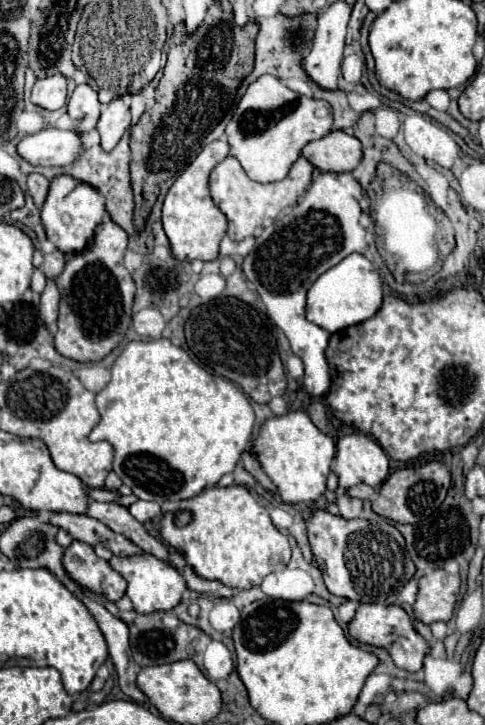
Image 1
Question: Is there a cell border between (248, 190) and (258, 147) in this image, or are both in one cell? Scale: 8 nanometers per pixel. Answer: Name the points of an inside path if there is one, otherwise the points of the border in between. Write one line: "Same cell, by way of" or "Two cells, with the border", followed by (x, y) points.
Two cells, with the border (230, 154), (239, 160), (249, 179), (262, 184), (274, 183), (284, 179), (289, 174), (293, 163), (302, 156)

